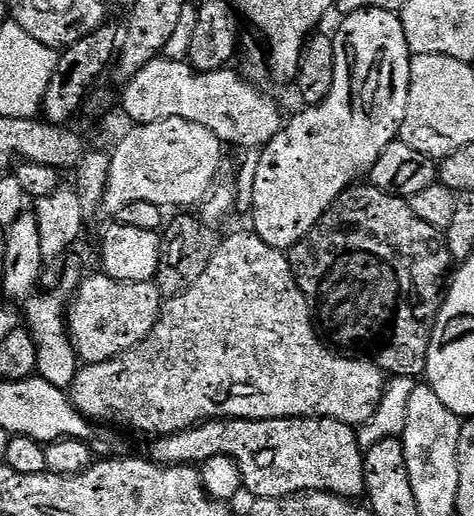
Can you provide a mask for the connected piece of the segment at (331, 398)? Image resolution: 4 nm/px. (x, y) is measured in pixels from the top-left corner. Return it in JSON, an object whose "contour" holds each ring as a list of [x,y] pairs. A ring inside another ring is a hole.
{"contour":[[[246,230],[246,232],[234,232],[227,240],[225,237],[219,243],[212,254],[212,262],[208,262],[208,270],[204,270],[204,274],[196,278],[191,288],[165,301],[162,314],[154,324],[154,329],[135,348],[129,348],[128,351],[99,364],[86,364],[79,367],[68,389],[68,397],[74,404],[75,410],[89,421],[103,426],[117,426],[119,429],[135,428],[138,432],[151,432],[151,437],[157,438],[171,436],[173,432],[183,432],[207,420],[338,420],[342,424],[351,426],[359,426],[358,424],[366,426],[374,419],[382,396],[386,392],[387,383],[387,373],[376,367],[373,360],[351,358],[327,347],[323,337],[316,331],[312,305],[306,301],[306,296],[296,282],[289,255],[281,248],[268,246],[268,242],[255,236],[253,231]]]}

